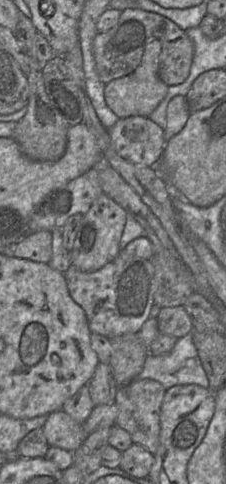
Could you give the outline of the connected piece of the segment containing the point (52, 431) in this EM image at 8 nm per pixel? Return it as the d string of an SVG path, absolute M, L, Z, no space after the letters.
M62 409L50 413L42 428L49 446L59 447L72 453L87 437L82 424L73 420Z

